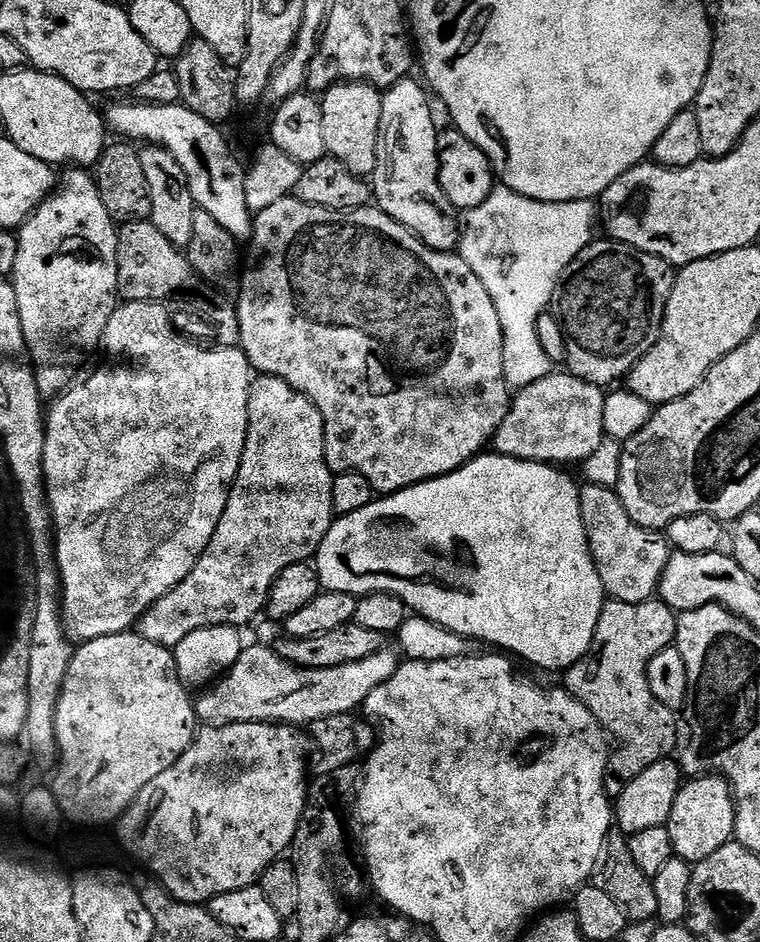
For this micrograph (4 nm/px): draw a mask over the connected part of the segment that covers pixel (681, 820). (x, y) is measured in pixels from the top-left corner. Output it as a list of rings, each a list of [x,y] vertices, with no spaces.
[[[704,774],[681,787],[678,798],[674,798],[674,810],[670,810],[670,818],[666,825],[672,839],[673,853],[679,859],[696,865],[714,850],[726,846],[736,830],[736,798],[732,794],[732,786],[725,777],[719,774]]]

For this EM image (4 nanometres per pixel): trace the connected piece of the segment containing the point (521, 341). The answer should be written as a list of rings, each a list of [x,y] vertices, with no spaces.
[[[497,186],[492,189],[492,196],[486,198],[482,206],[471,209],[467,216],[468,224],[466,220],[460,233],[458,252],[468,263],[470,270],[474,270],[478,278],[482,278],[482,286],[486,286],[490,298],[494,298],[494,310],[498,310],[498,322],[502,322],[504,335],[504,377],[509,386],[519,390],[527,384],[553,375],[554,365],[546,350],[542,350],[542,342],[538,342],[536,323],[543,312],[549,311],[556,286],[566,266],[570,266],[576,255],[592,243],[592,227],[597,227],[598,224],[598,208],[590,200],[575,200],[565,204],[538,202],[509,188]]]

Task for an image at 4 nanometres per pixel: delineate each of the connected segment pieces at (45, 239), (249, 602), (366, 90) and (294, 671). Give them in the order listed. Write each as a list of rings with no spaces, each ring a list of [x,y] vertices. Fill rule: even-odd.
[[[72,166],[59,181],[58,187],[40,203],[31,216],[20,225],[18,229],[18,262],[14,262],[14,270],[10,277],[14,286],[14,294],[18,298],[18,314],[22,318],[22,334],[26,338],[28,355],[35,365],[36,381],[41,397],[55,398],[65,391],[73,383],[72,368],[76,368],[84,360],[87,352],[92,352],[101,347],[106,330],[106,322],[110,322],[110,314],[114,314],[118,303],[118,231],[117,221],[112,219],[112,215],[106,210],[102,202],[102,194],[96,189],[96,178],[91,171],[80,166]]]
[[[257,375],[250,390],[246,446],[242,450],[242,462],[228,495],[222,522],[218,522],[218,530],[214,530],[214,538],[210,538],[210,546],[206,546],[194,570],[190,570],[190,574],[170,590],[170,594],[158,598],[158,602],[140,619],[140,635],[150,638],[150,642],[158,642],[158,646],[163,648],[176,649],[192,631],[224,625],[247,626],[254,614],[266,608],[278,574],[282,574],[286,566],[311,561],[320,549],[322,538],[326,538],[334,519],[333,475],[324,453],[324,419],[318,406],[282,378]]]
[[[367,82],[336,84],[320,100],[326,153],[338,158],[356,176],[371,177],[378,166],[378,126],[382,122],[383,101],[381,89]]]
[[[256,644],[253,648],[250,646],[245,647],[241,656],[236,662],[234,662],[232,668],[224,672],[223,675],[219,677],[211,685],[210,690],[205,691],[204,697],[201,700],[197,699],[195,701],[196,715],[205,725],[215,726],[218,724],[236,724],[239,720],[245,720],[246,722],[262,722],[263,724],[287,724],[289,726],[301,726],[300,724],[305,724],[305,726],[311,725],[313,722],[321,720],[322,718],[330,718],[334,714],[346,714],[347,712],[355,713],[366,702],[366,698],[370,698],[370,694],[374,694],[374,690],[378,686],[382,686],[382,682],[386,682],[386,678],[390,678],[396,672],[396,669],[400,667],[402,660],[395,651],[385,650],[379,652],[378,654],[370,654],[370,658],[362,658],[358,662],[346,662],[346,666],[334,666],[333,668],[300,668],[296,664],[291,664],[288,660],[284,660],[280,657],[279,651],[273,650],[272,652],[268,648],[263,648],[262,645]]]

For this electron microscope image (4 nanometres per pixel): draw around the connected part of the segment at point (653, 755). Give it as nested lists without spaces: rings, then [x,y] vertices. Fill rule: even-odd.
[[[611,598],[605,599],[604,609],[602,614],[598,618],[598,630],[594,630],[594,642],[590,646],[590,650],[584,657],[573,666],[573,668],[567,669],[563,673],[562,681],[563,687],[569,692],[576,700],[581,700],[586,706],[586,710],[590,710],[590,714],[594,714],[594,718],[602,725],[605,733],[614,741],[620,749],[615,749],[614,755],[610,760],[610,772],[613,777],[617,776],[620,780],[615,778],[607,781],[609,793],[613,797],[620,796],[624,789],[625,782],[638,778],[638,774],[642,774],[642,770],[650,770],[650,766],[654,766],[654,762],[659,760],[667,760],[673,755],[672,751],[676,748],[676,720],[678,724],[677,713],[672,712],[666,706],[662,706],[662,702],[658,702],[658,698],[654,698],[654,693],[650,690],[650,682],[646,678],[646,670],[650,666],[650,658],[654,658],[654,654],[658,654],[658,650],[666,650],[673,647],[676,638],[676,617],[677,613],[673,612],[672,607],[664,603],[659,598],[653,598],[646,602],[638,602],[637,604],[631,604],[630,602],[622,602],[621,600],[613,600]]]

